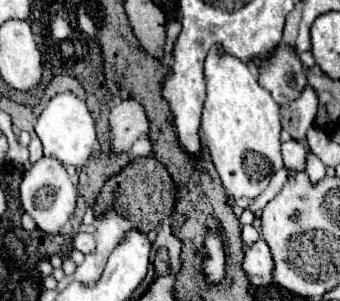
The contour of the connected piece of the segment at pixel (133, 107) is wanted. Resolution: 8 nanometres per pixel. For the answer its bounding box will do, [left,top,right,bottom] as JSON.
[109,99,149,153]

